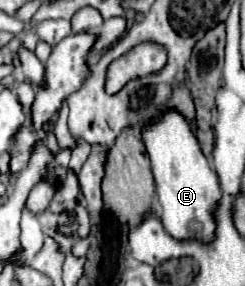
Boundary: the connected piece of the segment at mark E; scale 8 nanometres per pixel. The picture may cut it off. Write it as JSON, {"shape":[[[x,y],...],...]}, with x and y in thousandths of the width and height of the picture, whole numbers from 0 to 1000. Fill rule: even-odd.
{"shape":[[[714,378],[616,413],[584,441],[584,497],[616,559],[616,594],[641,650],[641,692],[657,713],[657,769],[673,804],[731,839],[771,832],[771,797],[788,776],[820,790],[812,832],[869,839],[878,776],[861,741],[902,692],[894,629],[878,594],[853,580],[853,559],[812,517],[812,497],[788,469],[780,427]]]}

